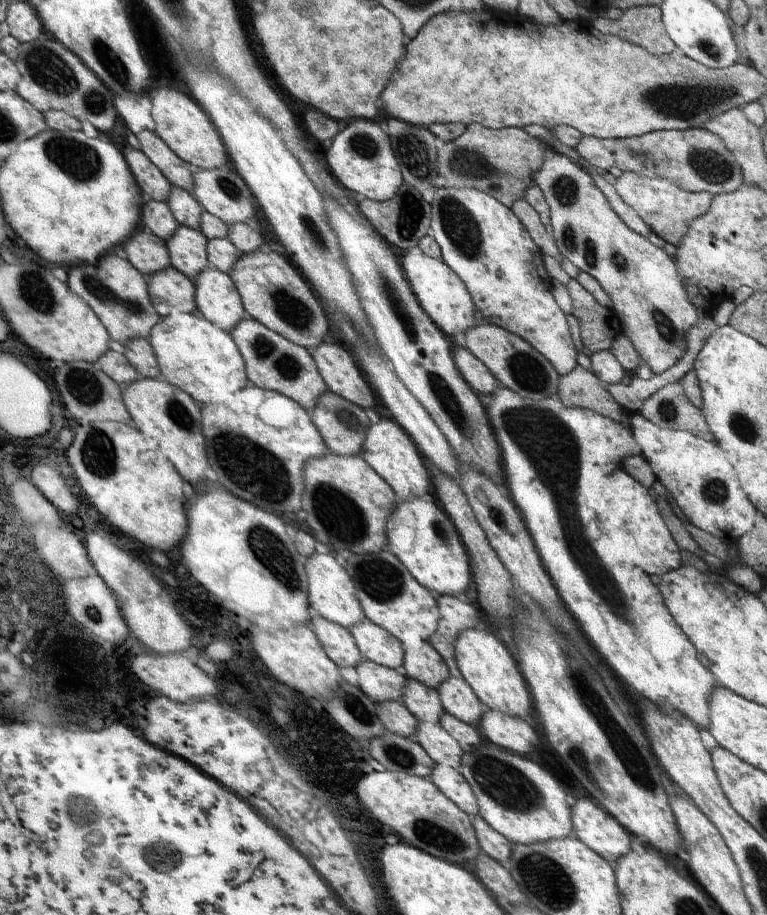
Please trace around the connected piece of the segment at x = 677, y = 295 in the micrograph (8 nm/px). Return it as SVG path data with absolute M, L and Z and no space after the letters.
M550 149L544 154L544 164L534 174L534 184L540 187L549 206L553 238L563 257L600 283L604 292L610 296L620 323L626 324L622 333L630 339L650 370L656 375L672 368L688 350L686 334L698 322L698 310L688 300L685 285L678 276L671 255L630 230L610 208L606 196L594 184L592 177L559 152Z

